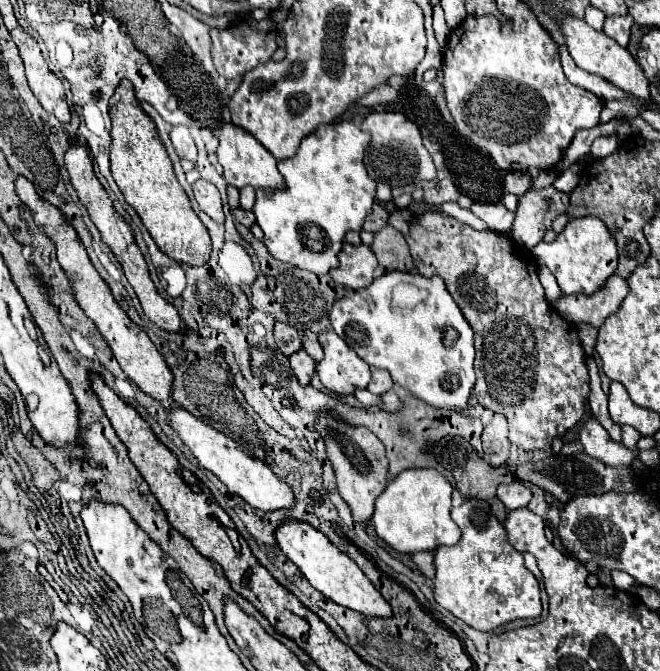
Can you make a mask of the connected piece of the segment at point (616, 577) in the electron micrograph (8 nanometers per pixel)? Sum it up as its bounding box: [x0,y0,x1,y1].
[611,570,637,590]

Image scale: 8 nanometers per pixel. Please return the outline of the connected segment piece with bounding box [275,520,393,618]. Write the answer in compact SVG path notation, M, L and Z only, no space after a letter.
M289 520L281 528L277 528L275 538L277 538L279 548L287 554L289 560L297 564L297 568L305 574L311 586L317 588L321 594L325 594L335 604L351 608L363 616L389 618L393 614L389 602L369 582L369 578L361 572L361 568L347 554L343 554L335 544L331 544L325 534L321 534L319 530L313 530L307 522Z

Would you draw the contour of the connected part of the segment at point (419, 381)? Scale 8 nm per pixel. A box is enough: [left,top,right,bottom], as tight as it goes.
[329,270,475,410]

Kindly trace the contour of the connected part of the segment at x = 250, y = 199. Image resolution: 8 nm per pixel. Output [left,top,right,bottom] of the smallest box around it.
[239,186,255,210]

